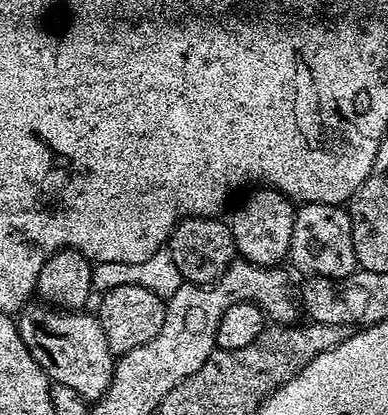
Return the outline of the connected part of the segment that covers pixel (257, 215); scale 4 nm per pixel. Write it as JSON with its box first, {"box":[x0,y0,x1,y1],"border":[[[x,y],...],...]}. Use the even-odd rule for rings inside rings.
{"box":[230,186,296,268],"border":[[[267,186],[257,187],[248,194],[249,196],[233,210],[233,220],[230,220],[237,253],[260,268],[270,268],[287,261],[292,251],[292,235],[296,217],[293,201],[277,188]]]}

